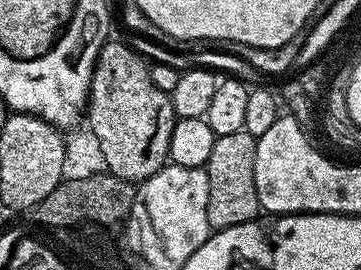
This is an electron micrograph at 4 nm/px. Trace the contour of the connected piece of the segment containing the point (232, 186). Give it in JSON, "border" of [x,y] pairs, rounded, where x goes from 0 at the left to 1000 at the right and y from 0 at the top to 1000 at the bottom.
{"border":[[[679,478],[645,496],[620,496],[596,507],[584,581],[568,619],[579,659],[576,830],[584,856],[596,859],[637,848],[643,837],[670,833],[681,819],[712,811],[717,804],[723,770],[709,715],[704,630],[712,537],[712,507],[687,496]]]}

